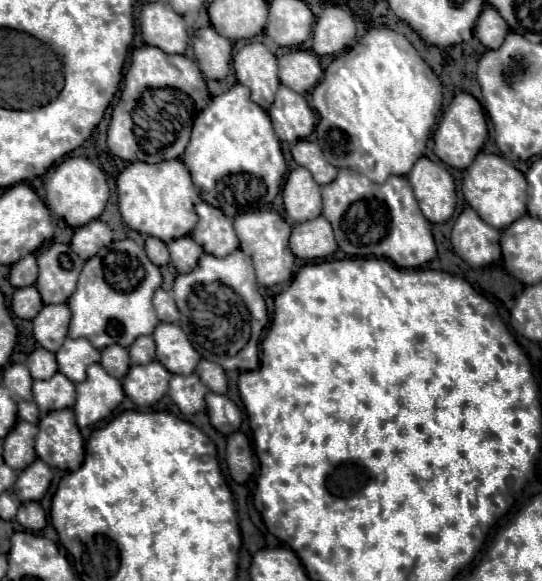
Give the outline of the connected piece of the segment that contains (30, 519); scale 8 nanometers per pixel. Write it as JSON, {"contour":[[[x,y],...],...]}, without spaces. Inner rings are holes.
{"contour":[[[28,502],[28,504],[22,504],[20,510],[18,510],[18,516],[16,520],[26,528],[26,530],[32,530],[32,532],[38,532],[46,526],[46,514],[42,510],[42,506],[38,502]]]}

